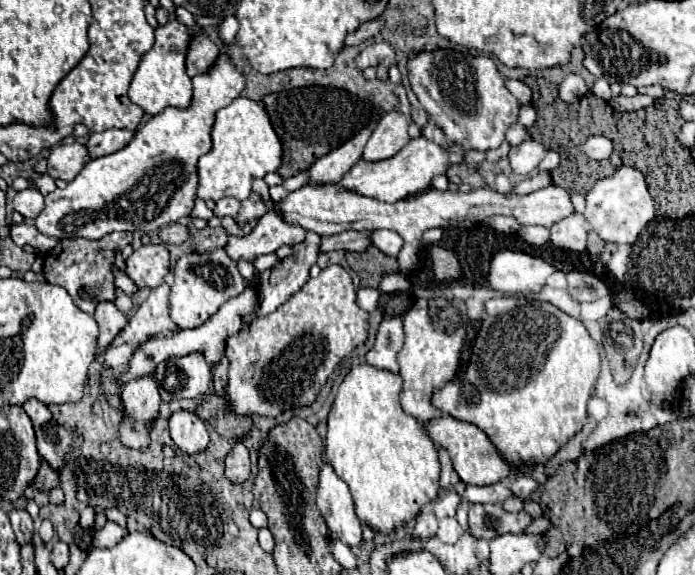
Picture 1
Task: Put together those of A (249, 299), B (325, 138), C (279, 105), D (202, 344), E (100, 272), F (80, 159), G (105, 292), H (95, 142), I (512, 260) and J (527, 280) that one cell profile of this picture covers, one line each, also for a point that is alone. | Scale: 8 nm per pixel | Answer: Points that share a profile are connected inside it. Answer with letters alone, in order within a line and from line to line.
A D
B C
E G
F
H
I J

